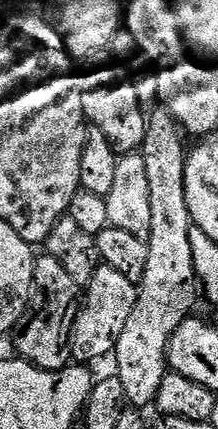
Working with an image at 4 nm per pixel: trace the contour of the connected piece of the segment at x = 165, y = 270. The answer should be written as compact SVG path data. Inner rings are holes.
M158 109L153 116L149 116L146 125L146 136L140 148L140 154L144 157L144 166L148 172L148 186L150 186L150 208L152 208L152 233L148 233L146 244L148 245L148 266L144 269L144 277L137 284L138 300L136 309L132 309L132 317L124 324L124 333L120 333L120 341L116 341L116 349L112 356L115 363L116 374L120 385L124 385L126 402L131 408L146 409L153 404L154 398L160 393L160 381L168 373L166 350L170 339L180 329L185 319L195 314L194 306L200 303L200 284L198 274L192 261L192 245L190 241L190 214L188 213L188 201L184 197L184 169L188 154L188 143L185 143L183 132L180 130L174 118L165 109Z

